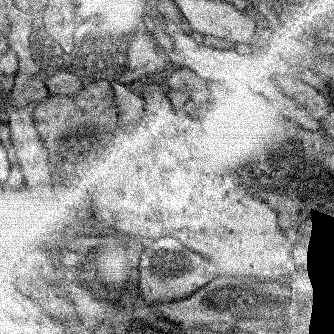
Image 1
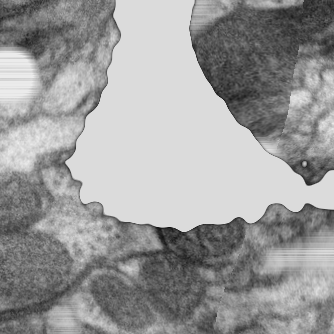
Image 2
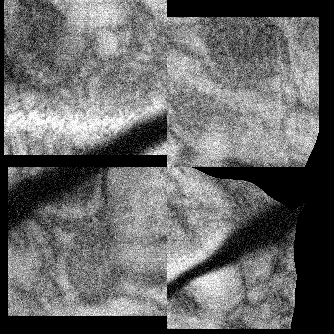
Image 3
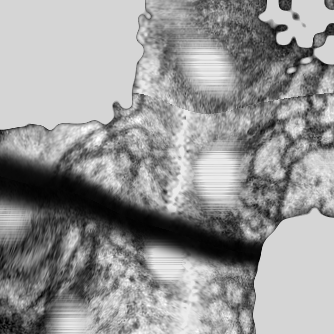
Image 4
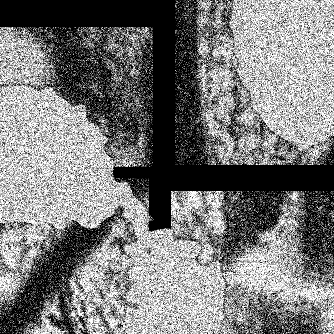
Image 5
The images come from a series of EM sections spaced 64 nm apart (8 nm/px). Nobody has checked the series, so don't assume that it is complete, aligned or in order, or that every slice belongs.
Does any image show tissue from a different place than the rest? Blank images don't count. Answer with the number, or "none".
5

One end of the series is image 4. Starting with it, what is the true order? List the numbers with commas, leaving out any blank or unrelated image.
4, 2, 3, 1

